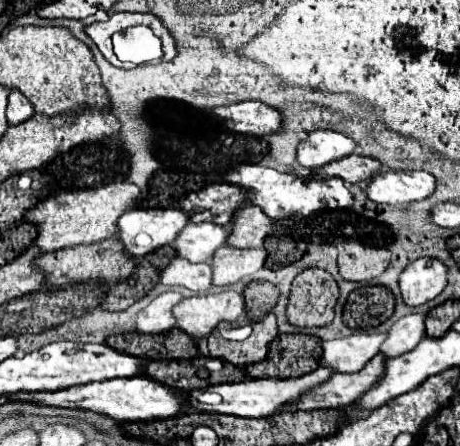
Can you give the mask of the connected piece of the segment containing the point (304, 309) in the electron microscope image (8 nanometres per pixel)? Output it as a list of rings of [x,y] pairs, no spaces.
[[[307,268],[293,280],[287,320],[293,326],[327,326],[333,322],[337,298],[337,282],[321,268]]]

